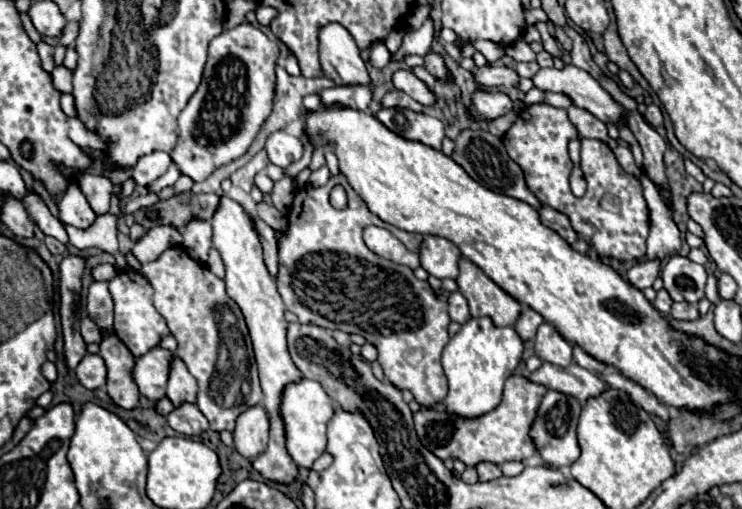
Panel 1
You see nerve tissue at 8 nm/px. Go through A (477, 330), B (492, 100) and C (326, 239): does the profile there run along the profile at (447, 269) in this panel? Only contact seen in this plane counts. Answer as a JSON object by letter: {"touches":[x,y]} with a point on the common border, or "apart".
{"A":"apart","B":"apart","C":{"touches":[420,244]}}

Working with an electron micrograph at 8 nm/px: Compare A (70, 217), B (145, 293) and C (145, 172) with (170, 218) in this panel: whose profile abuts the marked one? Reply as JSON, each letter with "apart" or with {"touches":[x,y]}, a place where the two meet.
{"A":"apart","B":"apart","C":"apart"}

